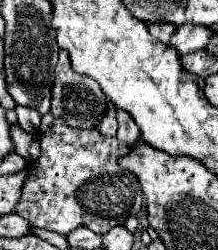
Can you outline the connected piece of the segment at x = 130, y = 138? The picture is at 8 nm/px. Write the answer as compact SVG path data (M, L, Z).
M118 109L116 113L118 113L118 135L116 137L122 143L132 145L140 137L140 131L138 131L138 127L136 127L136 123L134 123L134 119L132 119L130 113L126 113L122 109Z

